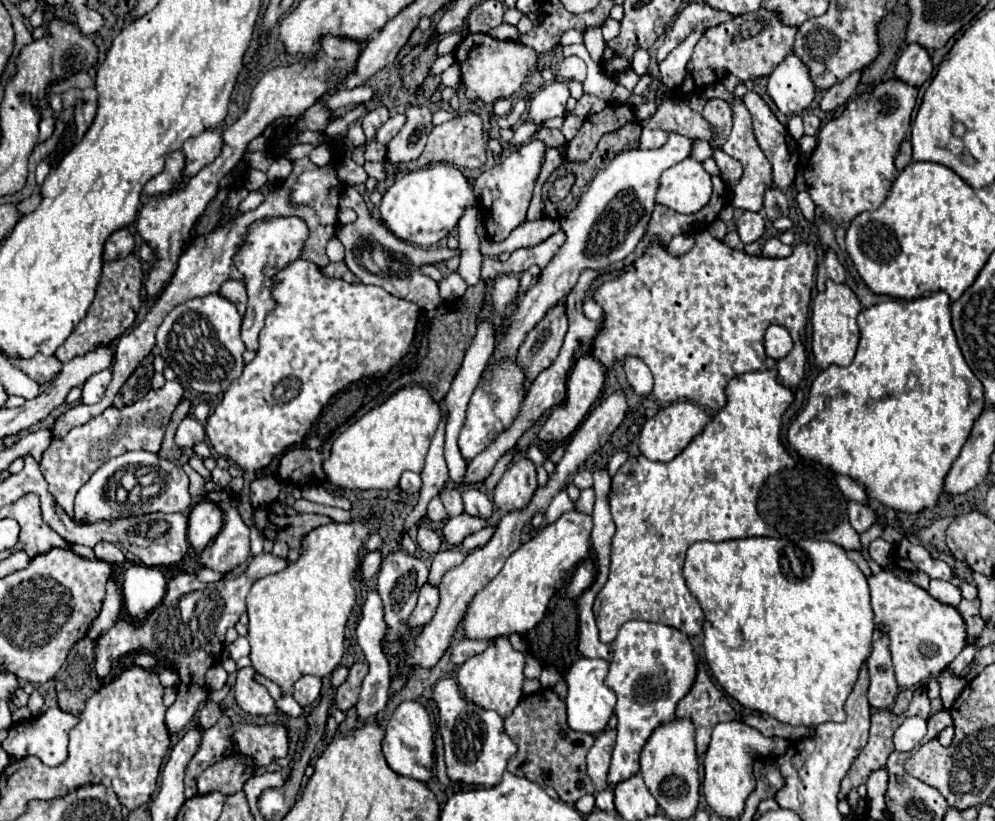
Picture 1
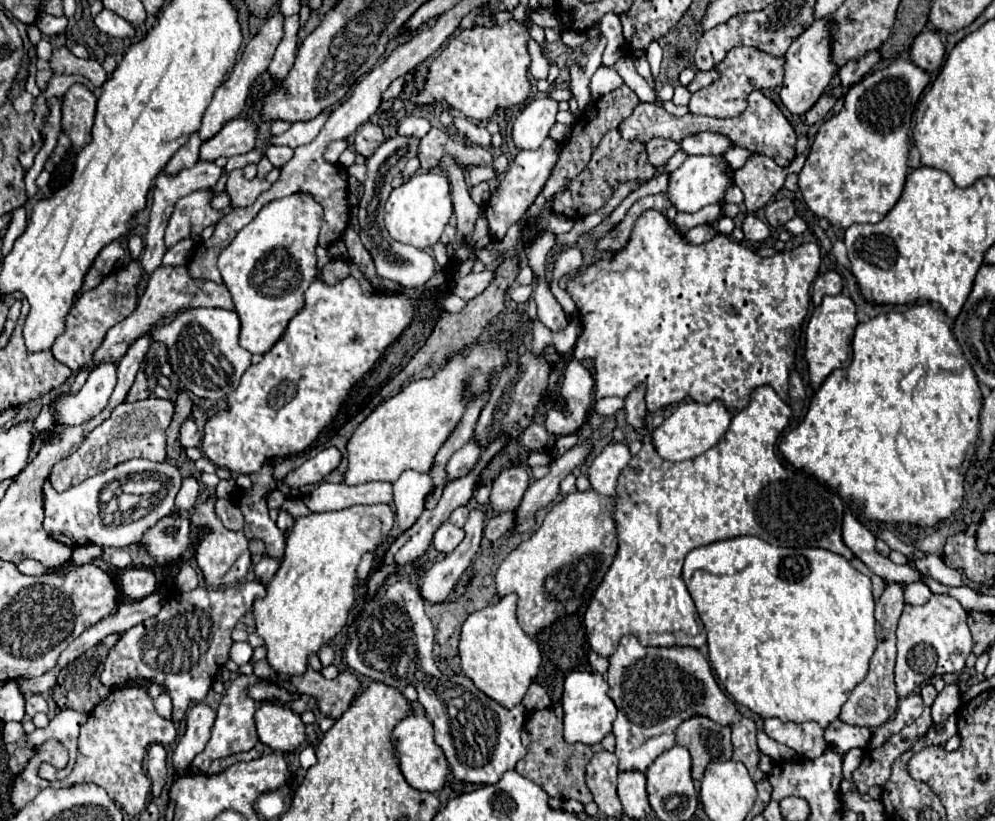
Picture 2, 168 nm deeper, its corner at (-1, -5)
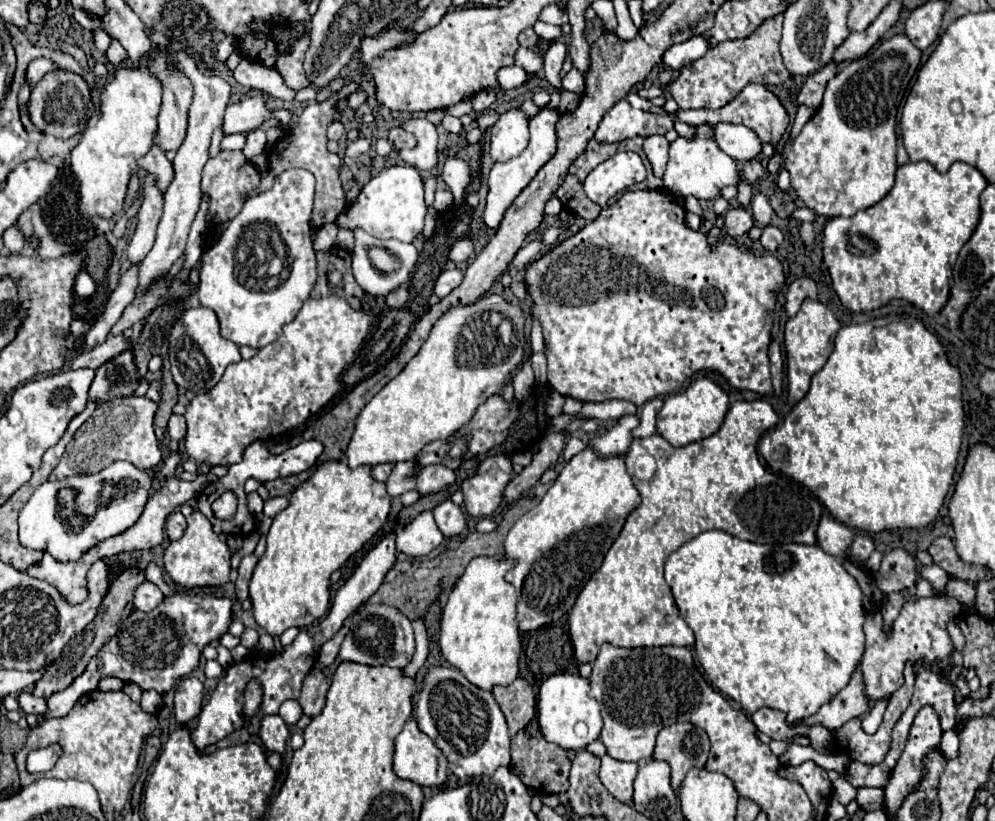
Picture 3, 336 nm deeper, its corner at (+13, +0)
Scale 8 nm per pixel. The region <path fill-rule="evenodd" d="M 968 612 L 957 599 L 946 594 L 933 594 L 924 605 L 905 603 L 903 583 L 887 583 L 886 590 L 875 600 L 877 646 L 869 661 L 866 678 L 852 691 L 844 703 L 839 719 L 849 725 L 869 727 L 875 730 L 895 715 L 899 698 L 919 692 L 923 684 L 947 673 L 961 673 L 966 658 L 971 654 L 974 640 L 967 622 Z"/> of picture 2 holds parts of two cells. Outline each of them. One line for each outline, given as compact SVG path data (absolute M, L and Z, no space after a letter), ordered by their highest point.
M887 583L886 590L878 600L875 600L877 646L869 661L866 678L852 691L840 712L839 719L846 724L869 727L871 730L875 730L895 715L899 703L895 685L896 631L904 605L903 583Z
M933 594L924 605L905 603L896 631L897 659L895 661L895 685L899 698L919 692L923 684L947 673L961 673L965 669L966 658L971 654L974 640L967 622L968 612L957 599L946 594Z

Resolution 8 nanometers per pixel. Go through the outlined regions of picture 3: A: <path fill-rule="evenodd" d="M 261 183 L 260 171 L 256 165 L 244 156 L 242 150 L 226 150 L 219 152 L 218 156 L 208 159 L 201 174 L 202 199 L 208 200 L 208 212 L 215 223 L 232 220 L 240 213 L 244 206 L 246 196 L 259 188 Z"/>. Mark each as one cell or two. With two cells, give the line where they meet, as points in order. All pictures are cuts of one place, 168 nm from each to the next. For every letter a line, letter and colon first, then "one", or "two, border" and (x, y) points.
A: one

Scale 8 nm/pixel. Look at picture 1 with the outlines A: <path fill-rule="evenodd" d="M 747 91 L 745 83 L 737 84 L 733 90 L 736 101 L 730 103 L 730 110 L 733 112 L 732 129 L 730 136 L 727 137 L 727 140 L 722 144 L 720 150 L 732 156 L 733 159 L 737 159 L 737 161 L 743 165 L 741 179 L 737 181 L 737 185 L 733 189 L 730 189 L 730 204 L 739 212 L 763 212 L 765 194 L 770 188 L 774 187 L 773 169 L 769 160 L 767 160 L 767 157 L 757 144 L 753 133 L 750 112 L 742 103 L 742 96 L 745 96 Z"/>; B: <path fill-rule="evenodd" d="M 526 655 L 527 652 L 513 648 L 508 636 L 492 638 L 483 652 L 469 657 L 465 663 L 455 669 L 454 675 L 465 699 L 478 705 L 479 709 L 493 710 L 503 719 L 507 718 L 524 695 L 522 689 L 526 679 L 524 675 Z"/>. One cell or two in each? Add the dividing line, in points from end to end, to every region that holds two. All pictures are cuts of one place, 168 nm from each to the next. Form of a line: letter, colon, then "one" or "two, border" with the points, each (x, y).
A: one
B: one

